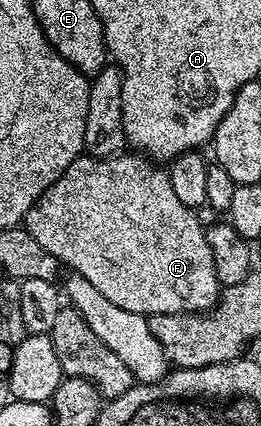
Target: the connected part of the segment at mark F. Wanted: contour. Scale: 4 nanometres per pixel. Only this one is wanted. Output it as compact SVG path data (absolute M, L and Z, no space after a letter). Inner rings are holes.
M82 153L71 161L67 169L63 170L62 176L39 196L37 203L24 218L23 226L31 233L31 237L35 237L35 241L39 241L39 245L43 245L43 249L47 249L47 253L55 256L58 264L65 266L66 263L70 272L91 281L91 285L95 285L95 289L99 289L99 293L103 293L103 297L107 297L111 305L119 305L119 309L127 309L131 313L139 313L146 317L163 313L210 310L217 305L219 284L215 277L215 261L211 261L211 249L207 245L205 236L206 224L201 223L200 217L197 216L200 214L194 208L183 205L183 201L179 201L178 195L171 190L168 170L161 168L160 171L157 167L160 166L154 160L140 153L110 155L108 159L95 159L88 153Z

